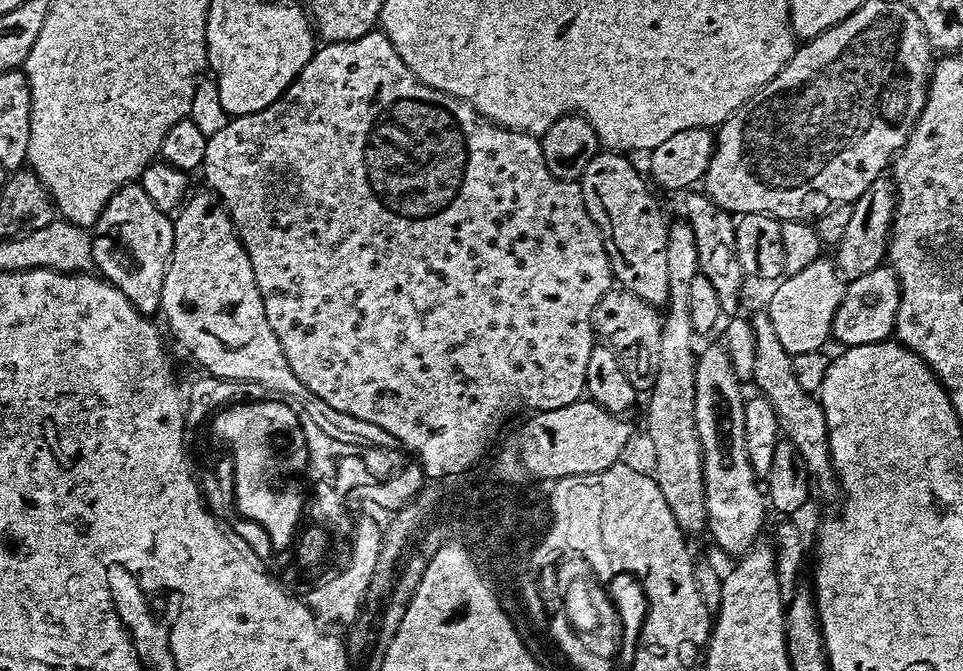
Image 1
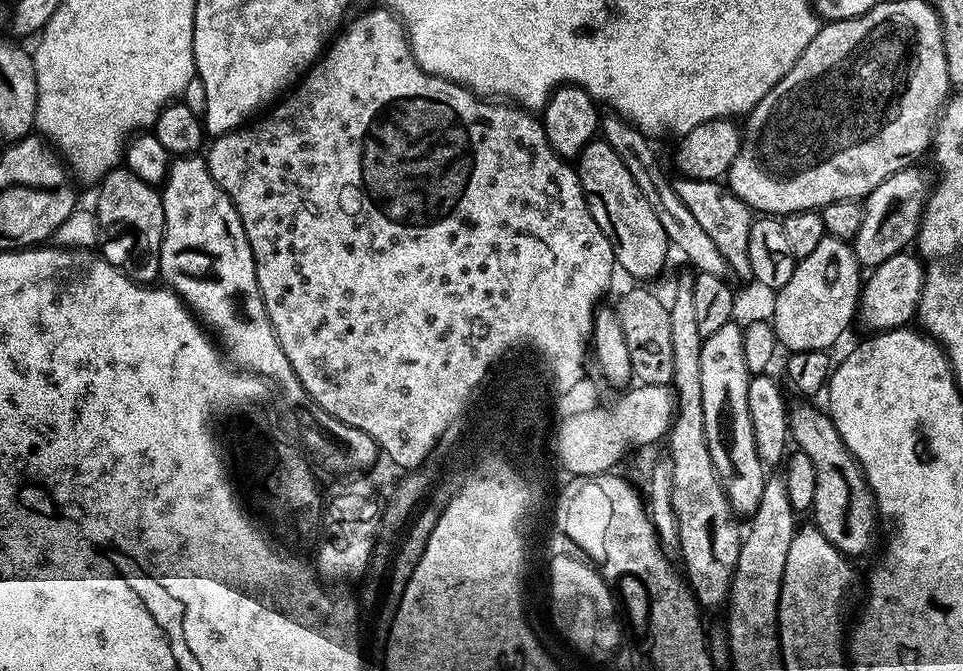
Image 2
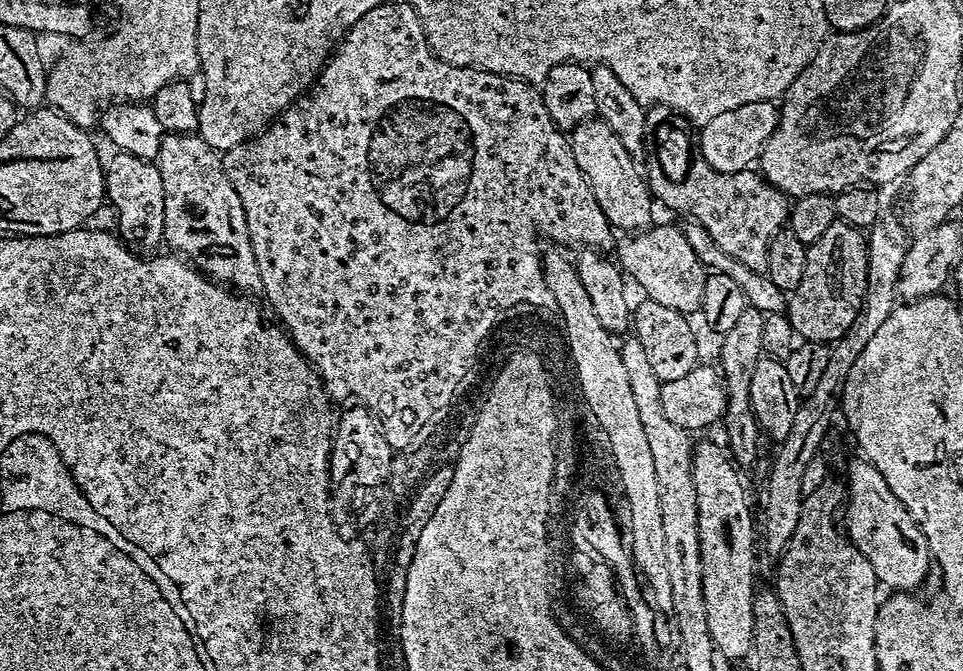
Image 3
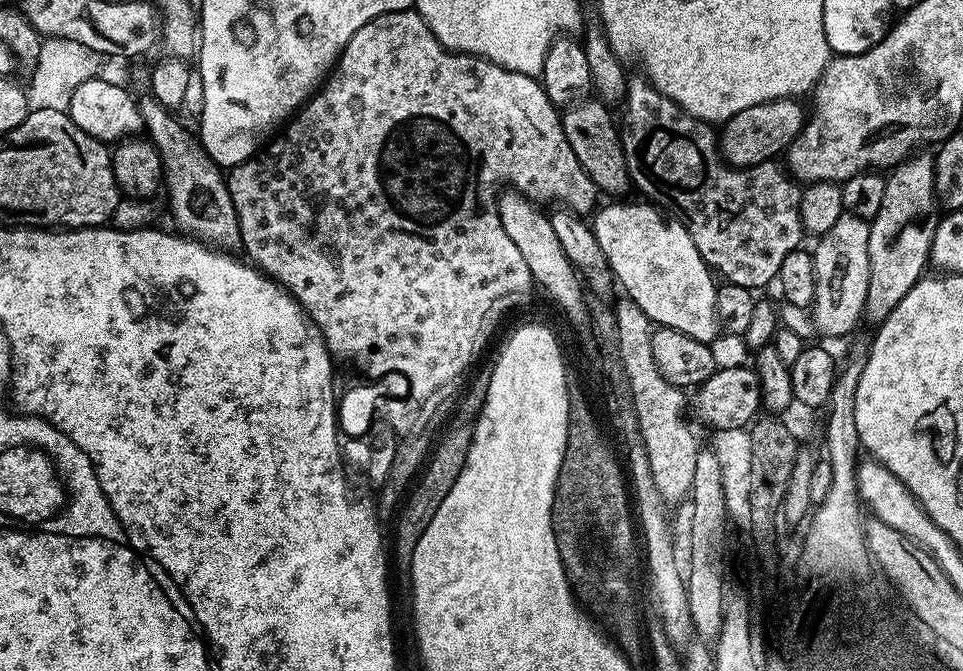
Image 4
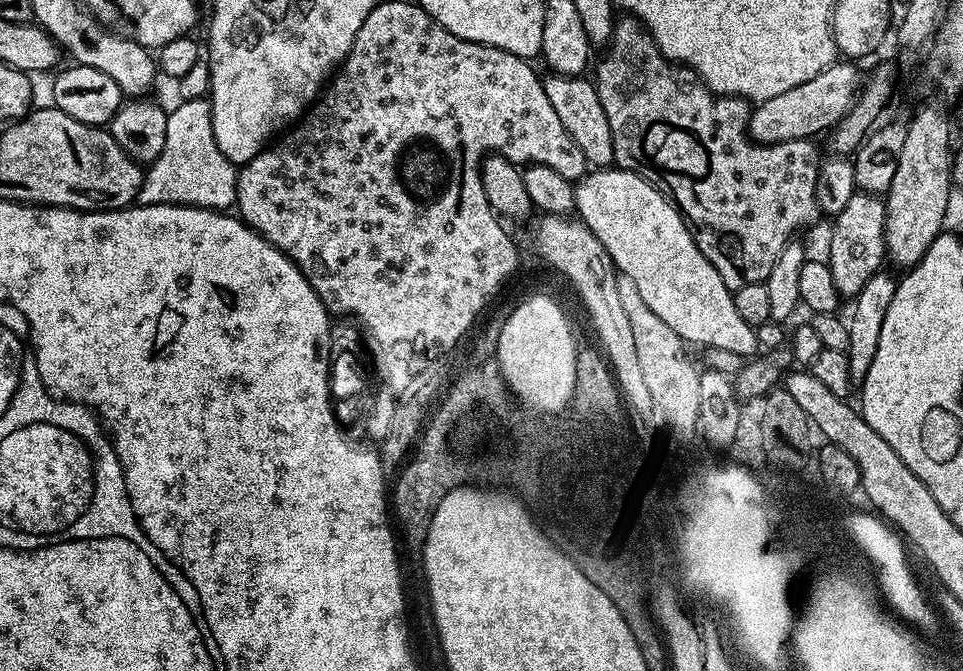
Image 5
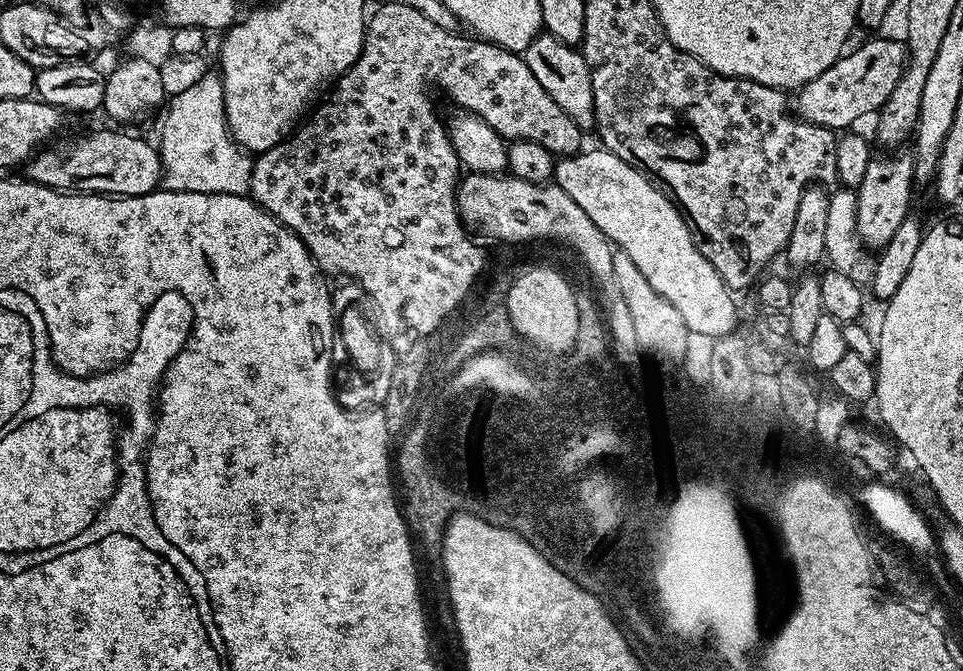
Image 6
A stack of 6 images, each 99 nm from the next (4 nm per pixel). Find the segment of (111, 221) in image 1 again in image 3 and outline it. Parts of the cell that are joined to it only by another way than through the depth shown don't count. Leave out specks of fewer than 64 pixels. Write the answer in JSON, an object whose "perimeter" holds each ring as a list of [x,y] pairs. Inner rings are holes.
{"perimeter":[[[122,151],[115,153],[112,161],[107,161],[104,169],[104,187],[106,200],[111,207],[116,209],[119,220],[118,236],[129,250],[137,254],[152,254],[157,251],[156,247],[164,244],[164,210],[163,210],[163,182],[162,174],[157,165],[148,160],[134,158],[134,154],[126,154]]]}

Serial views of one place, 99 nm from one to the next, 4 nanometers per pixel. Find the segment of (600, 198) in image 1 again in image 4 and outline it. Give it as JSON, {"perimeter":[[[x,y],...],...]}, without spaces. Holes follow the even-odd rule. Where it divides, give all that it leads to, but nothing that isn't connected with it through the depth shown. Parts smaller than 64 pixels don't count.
{"perimeter":[[[599,98],[579,101],[563,113],[564,133],[566,142],[570,142],[570,150],[574,150],[574,158],[578,158],[601,193],[624,192],[630,188],[628,167],[620,141],[620,129],[613,113],[611,116],[608,112],[611,112],[609,105]]]}

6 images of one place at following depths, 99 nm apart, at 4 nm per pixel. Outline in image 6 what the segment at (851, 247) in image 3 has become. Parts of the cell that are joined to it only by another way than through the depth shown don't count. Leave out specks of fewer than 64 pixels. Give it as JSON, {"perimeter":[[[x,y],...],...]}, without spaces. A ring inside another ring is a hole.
{"perimeter":[[[892,154],[889,160],[874,158],[866,166],[866,178],[854,189],[856,194],[856,234],[865,249],[879,250],[894,238],[898,226],[909,219],[908,206],[914,185],[911,159],[907,155]]]}

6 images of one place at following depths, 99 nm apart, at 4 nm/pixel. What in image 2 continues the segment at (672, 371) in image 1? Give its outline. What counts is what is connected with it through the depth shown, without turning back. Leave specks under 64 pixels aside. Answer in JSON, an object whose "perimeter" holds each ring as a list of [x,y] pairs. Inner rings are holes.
{"perimeter":[[[693,273],[682,274],[676,282],[674,300],[669,303],[671,322],[671,341],[674,345],[674,374],[672,387],[677,395],[677,412],[666,438],[670,448],[669,463],[672,465],[671,504],[675,516],[678,518],[679,542],[678,552],[681,552],[686,570],[684,569],[689,587],[695,593],[697,603],[707,608],[720,605],[731,595],[732,577],[736,573],[736,564],[743,540],[742,528],[736,522],[738,519],[732,501],[720,483],[716,466],[710,456],[708,442],[705,438],[705,414],[702,413],[702,386],[701,386],[701,346],[703,337],[698,332],[698,321],[695,318]]]}

